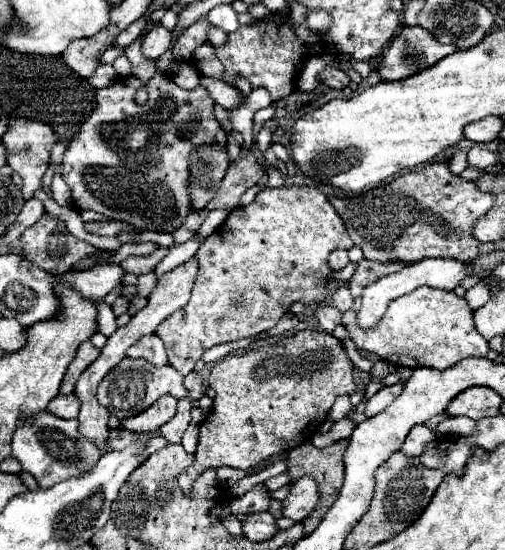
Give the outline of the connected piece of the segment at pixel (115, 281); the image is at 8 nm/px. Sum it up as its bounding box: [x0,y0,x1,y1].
[63,263,125,301]

